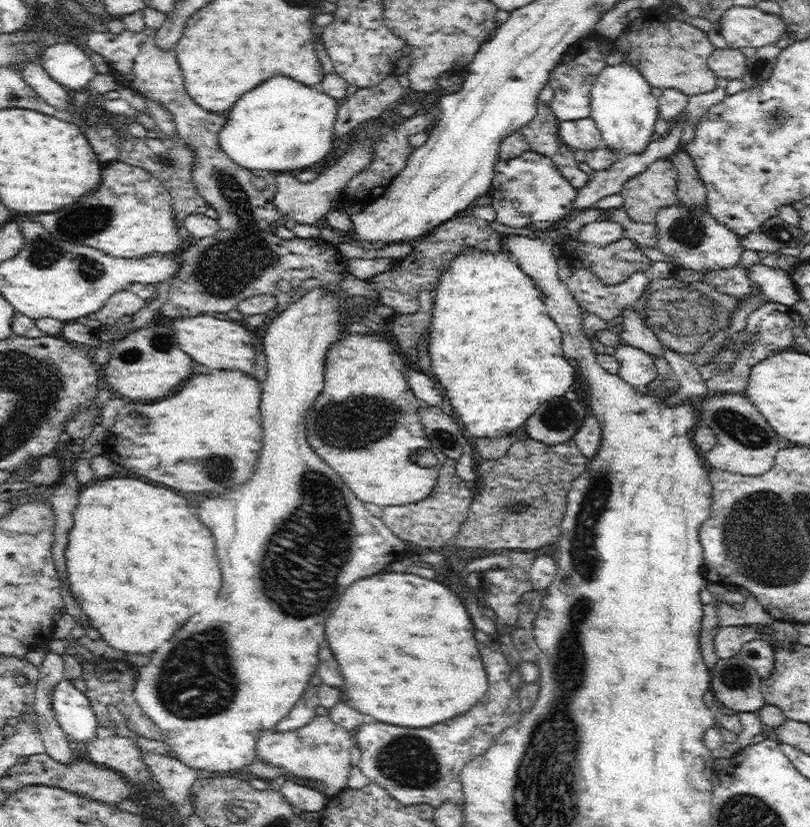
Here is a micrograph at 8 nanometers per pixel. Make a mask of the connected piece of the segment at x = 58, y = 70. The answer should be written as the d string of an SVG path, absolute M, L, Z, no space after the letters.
M70 40L47 48L41 56L41 66L55 82L78 91L86 88L97 74L86 52Z

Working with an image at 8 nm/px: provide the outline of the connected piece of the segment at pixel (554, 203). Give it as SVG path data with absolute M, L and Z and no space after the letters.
M528 149L510 160L498 159L490 190L491 205L496 220L514 228L526 228L531 223L562 223L574 208L577 190L566 181L558 166L548 155Z

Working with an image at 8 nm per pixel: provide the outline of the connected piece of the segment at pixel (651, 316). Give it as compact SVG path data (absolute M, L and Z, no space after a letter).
M676 277L651 278L649 285L640 296L640 300L643 300L644 312L637 313L643 317L644 325L658 337L659 342L674 352L692 355L698 352L716 332L720 332L729 326L732 314L743 303L743 299L724 293L724 291L712 287L704 280L690 283Z

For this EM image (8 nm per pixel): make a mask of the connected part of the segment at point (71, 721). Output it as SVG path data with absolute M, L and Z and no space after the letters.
M66 679L58 681L53 687L51 707L60 728L79 743L93 739L98 726L97 716L85 693Z

